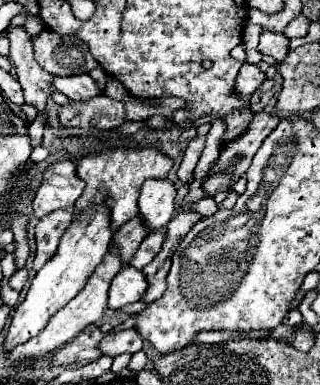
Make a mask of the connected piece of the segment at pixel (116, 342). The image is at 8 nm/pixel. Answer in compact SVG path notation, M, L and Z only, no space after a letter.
M124 329L118 333L110 333L108 337L104 337L98 343L98 349L102 351L102 355L106 357L118 357L122 353L136 353L142 347L142 337L136 329Z

